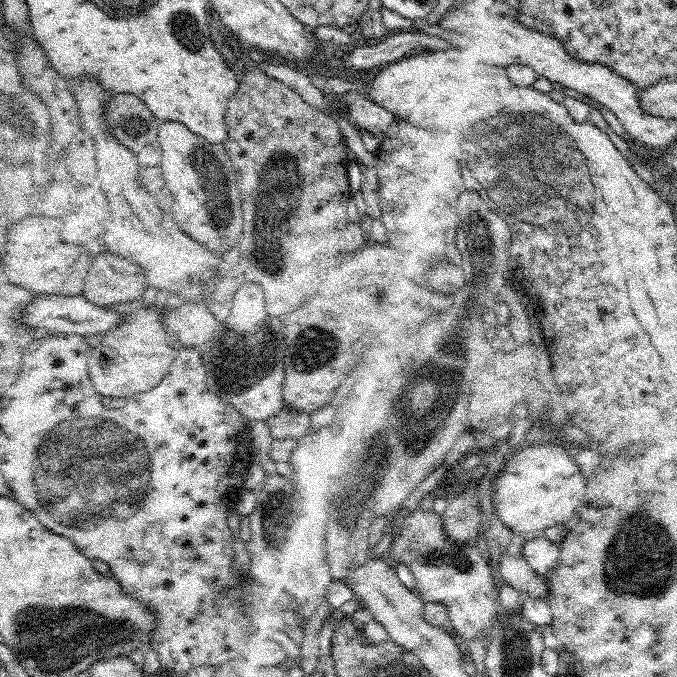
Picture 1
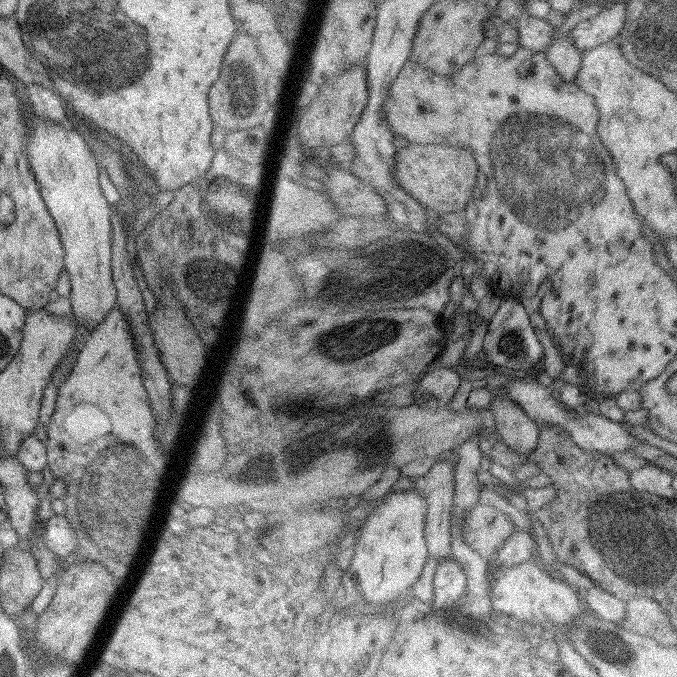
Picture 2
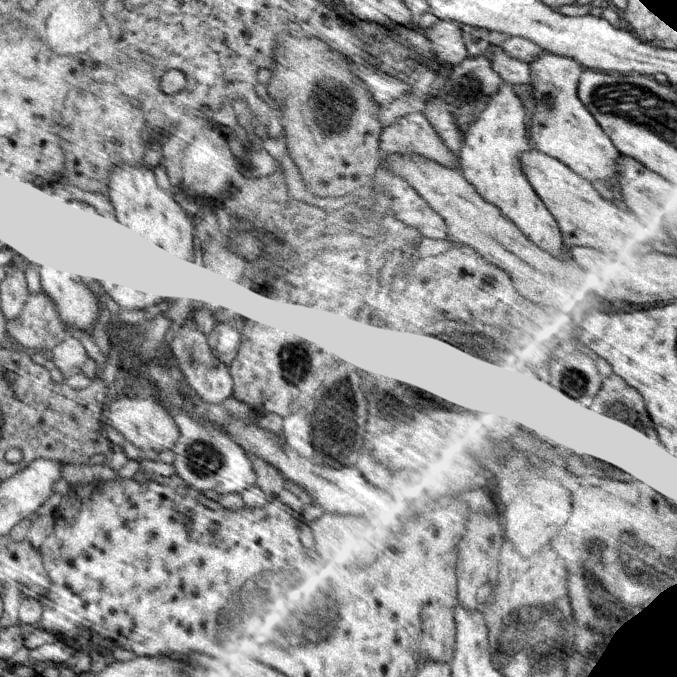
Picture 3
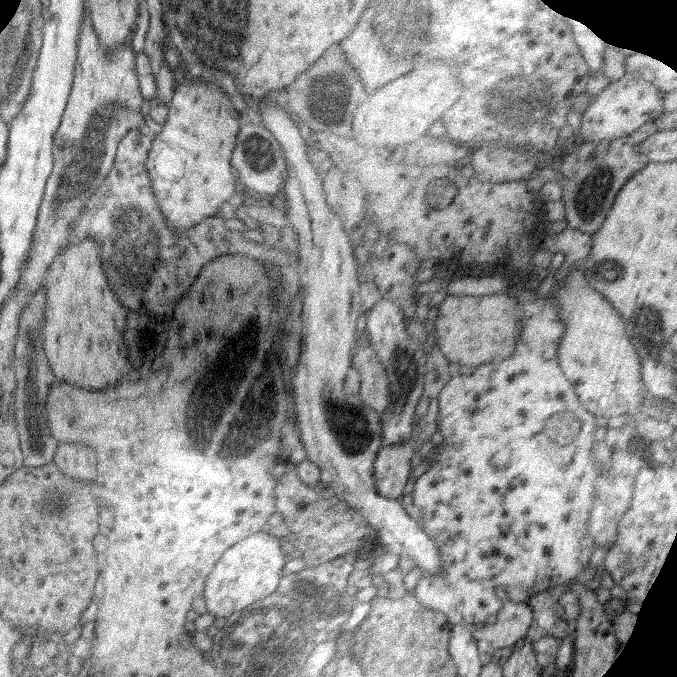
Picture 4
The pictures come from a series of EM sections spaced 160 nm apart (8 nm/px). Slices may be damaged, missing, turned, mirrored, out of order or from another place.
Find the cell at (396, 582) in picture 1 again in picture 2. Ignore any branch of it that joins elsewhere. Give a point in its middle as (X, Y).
(516, 430)

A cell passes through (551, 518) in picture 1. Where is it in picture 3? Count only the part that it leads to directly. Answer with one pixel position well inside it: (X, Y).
(157, 229)

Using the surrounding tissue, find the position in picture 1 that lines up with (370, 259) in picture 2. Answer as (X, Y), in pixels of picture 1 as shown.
(238, 330)

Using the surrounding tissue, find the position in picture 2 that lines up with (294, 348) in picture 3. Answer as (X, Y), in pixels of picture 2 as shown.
(348, 356)

